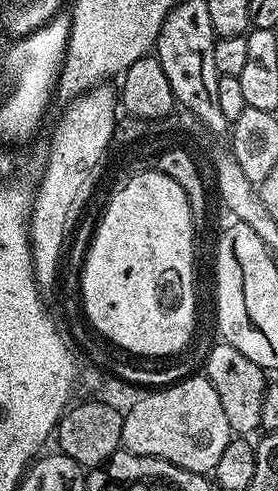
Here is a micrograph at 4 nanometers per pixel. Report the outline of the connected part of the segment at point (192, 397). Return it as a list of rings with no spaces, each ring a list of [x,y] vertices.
[[[196,375],[187,377],[183,381],[178,381],[175,385],[156,388],[148,397],[143,397],[131,410],[123,413],[123,443],[122,448],[133,455],[145,455],[146,457],[156,457],[157,459],[165,459],[170,465],[181,467],[185,471],[193,471],[194,473],[210,474],[217,467],[217,459],[221,459],[221,454],[225,452],[225,447],[229,447],[232,439],[232,431],[229,427],[229,419],[225,419],[225,410],[221,407],[221,399],[217,399],[217,391],[213,391],[213,383],[207,381],[206,376]]]

